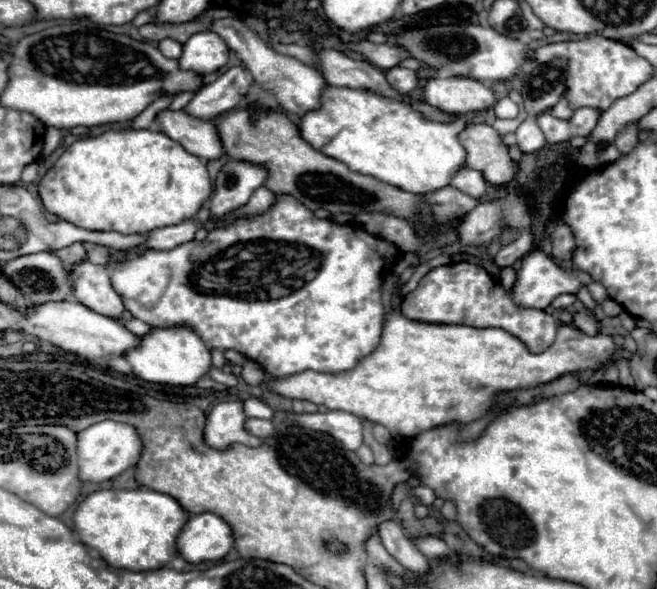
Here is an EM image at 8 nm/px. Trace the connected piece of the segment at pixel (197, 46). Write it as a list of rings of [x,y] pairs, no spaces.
[[[202,31],[184,43],[184,53],[178,61],[184,71],[190,69],[200,75],[208,75],[220,71],[228,63],[228,53],[230,49],[218,33]]]

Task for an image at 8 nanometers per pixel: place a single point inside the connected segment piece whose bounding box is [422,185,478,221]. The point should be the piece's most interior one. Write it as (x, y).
(448, 202)

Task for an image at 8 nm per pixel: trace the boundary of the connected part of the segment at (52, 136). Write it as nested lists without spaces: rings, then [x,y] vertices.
[[[46,128],[46,133],[44,134],[44,145],[41,153],[42,158],[46,158],[51,155],[53,151],[59,146],[61,142],[61,131],[54,128]]]

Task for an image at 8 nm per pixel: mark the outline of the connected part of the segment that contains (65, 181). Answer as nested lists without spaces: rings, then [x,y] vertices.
[[[150,129],[106,131],[100,137],[86,137],[74,141],[58,159],[58,169],[54,165],[40,179],[38,193],[40,185],[42,203],[46,211],[88,231],[118,231],[122,235],[144,235],[152,229],[178,225],[180,221],[194,217],[212,193],[206,161],[200,161],[200,157],[188,153],[180,143],[172,141],[168,135]]]

